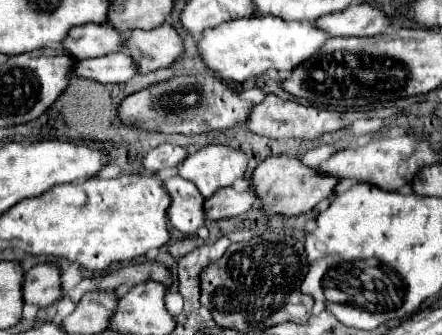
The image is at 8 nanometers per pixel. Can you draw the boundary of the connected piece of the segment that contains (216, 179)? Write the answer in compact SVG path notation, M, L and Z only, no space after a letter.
M208 145L178 167L180 177L192 181L204 197L210 197L220 187L242 179L248 169L248 155L228 145Z

